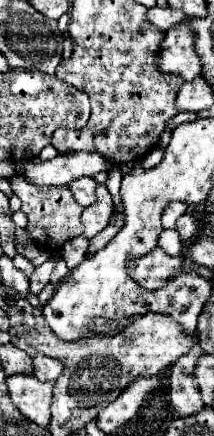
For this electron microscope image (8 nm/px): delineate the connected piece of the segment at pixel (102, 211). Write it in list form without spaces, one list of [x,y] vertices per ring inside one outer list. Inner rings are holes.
[[[98,185],[96,189],[98,201],[84,209],[82,213],[82,225],[84,225],[84,237],[92,239],[96,233],[100,233],[108,225],[108,217],[112,213],[112,195],[108,195],[106,185]]]

